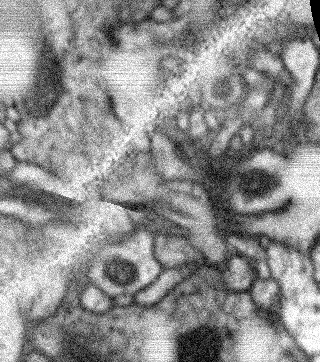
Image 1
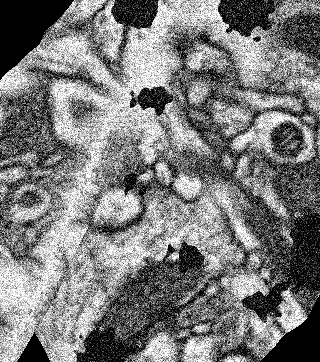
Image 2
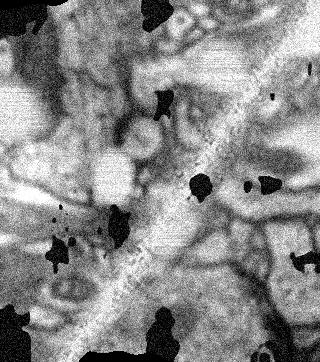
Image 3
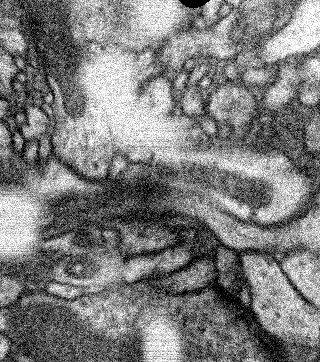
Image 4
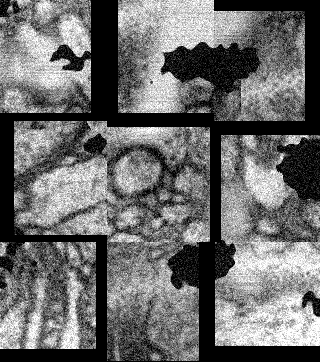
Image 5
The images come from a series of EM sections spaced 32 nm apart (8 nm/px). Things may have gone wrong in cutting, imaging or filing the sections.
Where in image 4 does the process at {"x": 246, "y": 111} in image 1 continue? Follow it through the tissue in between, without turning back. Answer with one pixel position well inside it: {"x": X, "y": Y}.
{"x": 279, "y": 94}

